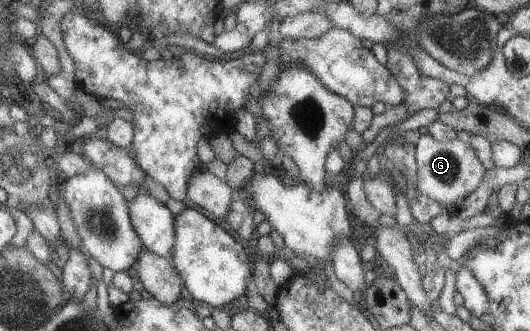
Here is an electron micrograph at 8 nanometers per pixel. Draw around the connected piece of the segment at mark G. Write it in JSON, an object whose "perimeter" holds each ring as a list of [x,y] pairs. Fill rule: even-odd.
{"perimeter":[[[429,134],[420,135],[414,143],[415,149],[415,165],[416,165],[416,188],[420,195],[424,195],[432,201],[436,201],[441,208],[454,205],[457,199],[463,199],[466,195],[474,192],[478,185],[482,182],[485,169],[482,163],[476,157],[476,153],[468,145],[464,137],[457,137],[452,141],[436,141]]]}

